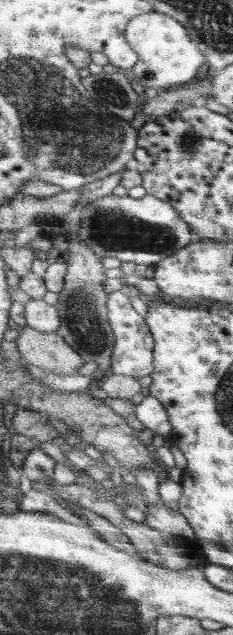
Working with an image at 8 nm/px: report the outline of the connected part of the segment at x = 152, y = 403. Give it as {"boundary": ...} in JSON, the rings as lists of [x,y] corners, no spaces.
{"boundary":[[[146,392],[145,398],[136,406],[136,416],[155,433],[164,438],[172,438],[174,424],[171,422],[168,409],[158,397]]]}

